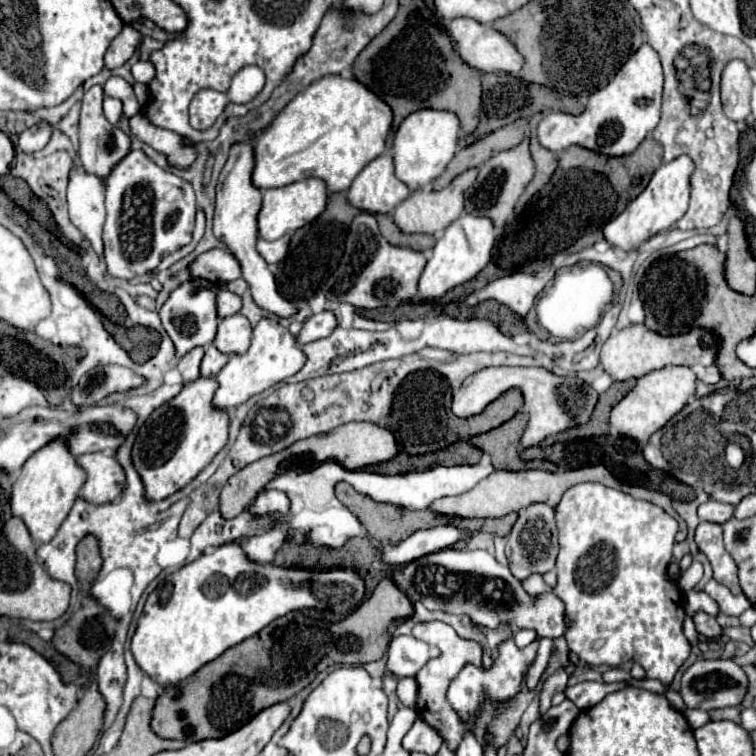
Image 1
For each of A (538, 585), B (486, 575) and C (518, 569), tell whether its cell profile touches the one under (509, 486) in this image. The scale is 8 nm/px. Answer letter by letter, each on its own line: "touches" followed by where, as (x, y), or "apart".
A: apart
B: apart
C: touches (537, 502)

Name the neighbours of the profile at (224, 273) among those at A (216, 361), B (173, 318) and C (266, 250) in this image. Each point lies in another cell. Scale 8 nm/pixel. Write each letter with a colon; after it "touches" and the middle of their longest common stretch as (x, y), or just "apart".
A: apart
B: touches (206, 280)
C: apart

